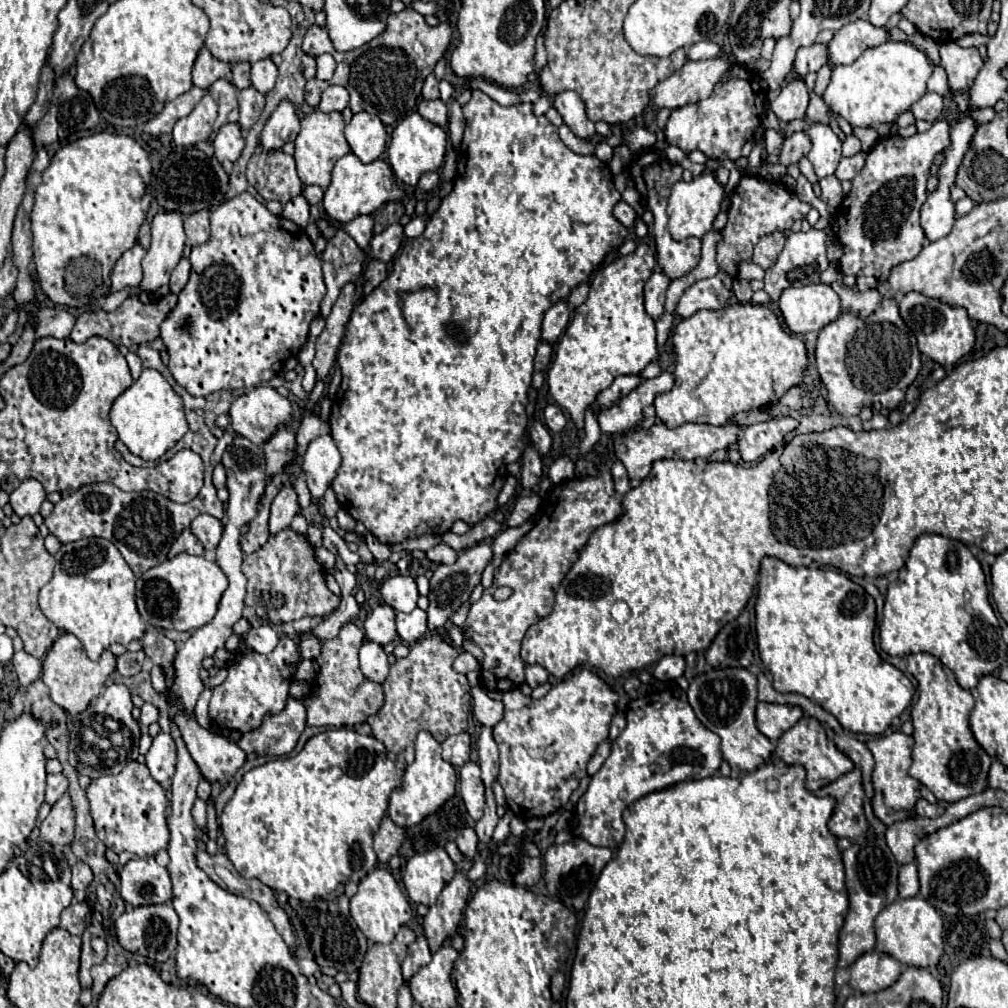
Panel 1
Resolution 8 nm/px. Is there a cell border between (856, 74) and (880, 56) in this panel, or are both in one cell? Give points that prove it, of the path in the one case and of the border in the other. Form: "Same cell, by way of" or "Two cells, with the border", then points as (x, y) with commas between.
Same cell, by way of (868, 68)

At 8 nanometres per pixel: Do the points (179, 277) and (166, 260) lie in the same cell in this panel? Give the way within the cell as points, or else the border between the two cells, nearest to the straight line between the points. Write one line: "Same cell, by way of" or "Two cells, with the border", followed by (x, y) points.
Two cells, with the border (168, 284), (173, 269), (175, 269), (175, 267), (179, 264), (179, 261), (182, 259), (182, 257)

